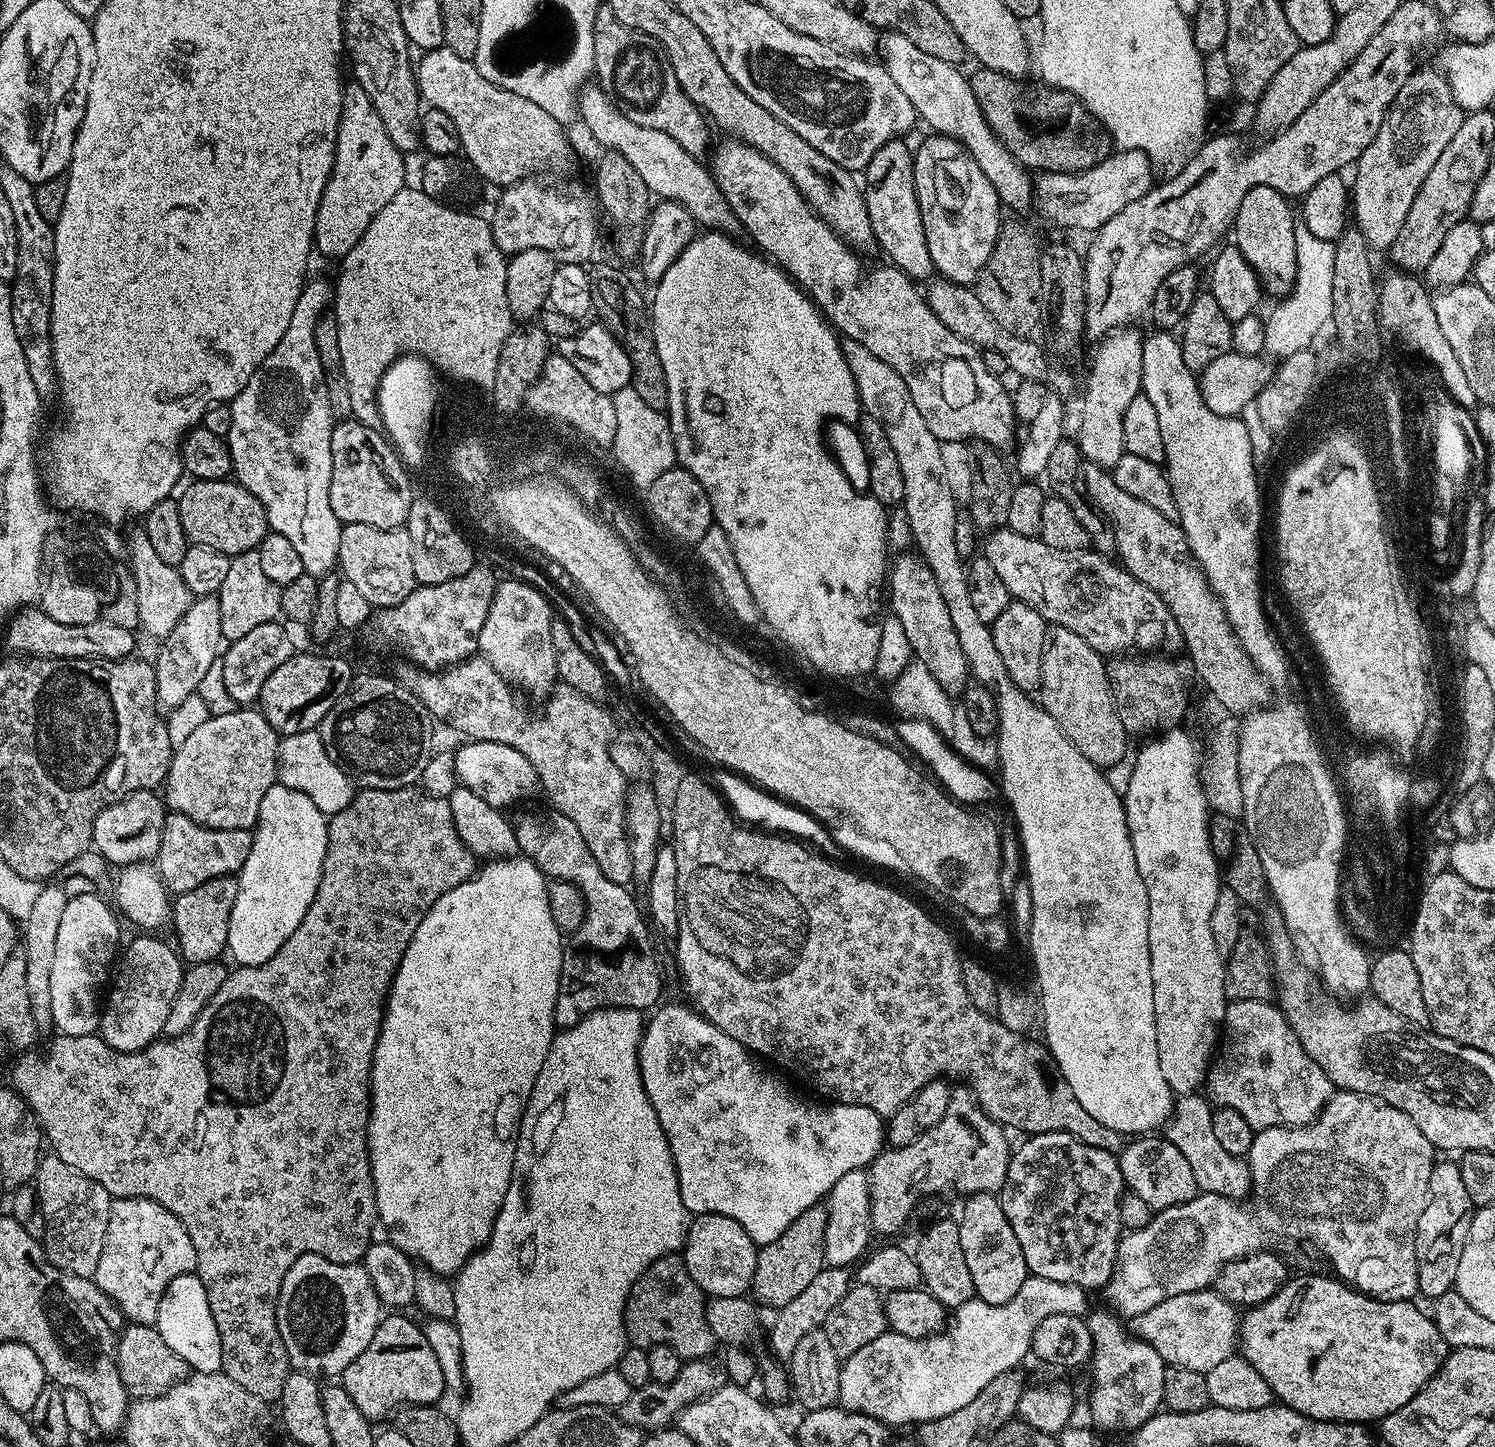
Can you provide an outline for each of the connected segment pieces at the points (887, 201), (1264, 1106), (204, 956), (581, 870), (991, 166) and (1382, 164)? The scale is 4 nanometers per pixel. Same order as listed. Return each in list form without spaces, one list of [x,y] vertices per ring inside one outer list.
[[[900,138],[886,142],[878,150],[878,154],[870,158],[868,167],[862,173],[862,187],[866,210],[870,214],[870,226],[874,230],[876,248],[888,255],[887,263],[891,267],[901,268],[911,280],[924,282],[933,275],[934,269],[930,250],[926,246],[922,214],[918,210],[912,165],[914,152],[911,147],[908,149],[904,142]]]
[[[1233,1000],[1225,1007],[1222,1039],[1207,1072],[1207,1088],[1219,1107],[1236,1110],[1255,1130],[1308,1124],[1334,1093],[1332,1079],[1304,1049],[1279,1007],[1266,1000]]]
[[[236,876],[210,878],[194,890],[179,893],[170,904],[170,928],[176,931],[175,947],[185,965],[220,960],[225,955],[230,934],[230,910],[234,910],[234,898],[238,898]]]
[[[555,810],[547,811],[528,812],[525,816],[514,820],[516,847],[527,859],[536,863],[538,870],[544,873],[549,881],[565,880],[572,883],[585,899],[584,920],[580,928],[571,933],[564,950],[560,993],[554,1006],[557,1029],[573,1028],[578,1022],[582,1022],[584,1016],[588,1016],[600,1008],[655,1009],[661,1003],[660,968],[656,965],[655,954],[652,953],[653,933],[650,931],[649,921],[646,919],[641,905],[640,908],[636,905],[635,898],[628,893],[629,889],[625,885],[610,882],[610,878],[606,878],[606,874],[602,874],[594,854],[590,854],[590,846],[586,846],[586,842],[582,842],[582,834],[578,831],[578,826],[574,826],[574,822],[570,822],[570,818],[566,818],[566,814]]]
[[[885,31],[879,37],[878,48],[884,57],[884,69],[894,78],[894,83],[906,98],[910,98],[910,106],[914,106],[917,117],[932,127],[933,133],[949,136],[960,143],[963,148],[982,166],[982,174],[990,178],[990,186],[998,194],[1001,205],[1012,208],[1024,208],[1033,203],[1034,180],[1029,169],[1009,154],[1004,143],[994,134],[994,130],[986,122],[982,110],[972,93],[972,86],[967,75],[963,76],[957,65],[942,62],[942,58],[934,58],[934,54],[926,54],[926,50],[918,50],[910,38],[897,32]]]
[[[1417,67],[1406,78],[1374,140],[1354,164],[1356,181],[1350,184],[1350,208],[1354,218],[1356,214],[1355,227],[1364,235],[1369,249],[1391,249],[1398,230],[1402,230],[1402,222],[1406,222],[1414,194],[1418,194],[1426,174],[1438,162],[1438,154],[1446,150],[1464,121],[1464,109],[1454,102],[1443,75],[1432,68]]]

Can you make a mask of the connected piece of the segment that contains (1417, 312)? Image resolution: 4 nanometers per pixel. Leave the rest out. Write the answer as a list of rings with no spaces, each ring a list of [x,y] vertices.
[[[1391,271],[1385,274],[1384,281],[1382,279],[1379,281],[1376,293],[1377,313],[1389,329],[1394,330],[1399,343],[1401,340],[1414,355],[1421,356],[1433,364],[1429,365],[1434,369],[1446,391],[1452,395],[1454,402],[1469,410],[1475,409],[1478,401],[1474,390],[1470,390],[1470,381],[1466,378],[1462,365],[1458,363],[1458,357],[1455,356],[1446,334],[1442,334],[1442,326],[1438,326],[1438,314],[1434,314],[1432,305],[1433,293],[1426,287],[1423,279],[1407,272]]]

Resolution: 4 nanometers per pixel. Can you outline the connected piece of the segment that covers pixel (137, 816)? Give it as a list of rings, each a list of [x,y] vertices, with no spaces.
[[[155,791],[131,792],[126,798],[108,804],[98,818],[94,818],[91,847],[97,848],[115,866],[155,861],[158,846],[162,846],[165,815],[166,805]]]

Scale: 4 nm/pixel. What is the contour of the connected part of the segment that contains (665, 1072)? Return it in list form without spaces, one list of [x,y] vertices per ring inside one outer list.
[[[668,1004],[657,1007],[647,1017],[644,1025],[644,1036],[640,1040],[640,1077],[642,1086],[654,1106],[654,1114],[658,1114],[660,1129],[666,1134],[666,1142],[672,1151],[672,1161],[676,1167],[678,1178],[678,1190],[682,1194],[682,1202],[689,1214],[701,1216],[702,1214],[726,1214],[726,1218],[734,1218],[746,1234],[758,1246],[774,1242],[798,1214],[817,1207],[827,1197],[828,1192],[842,1178],[842,1174],[850,1174],[850,1170],[859,1168],[867,1169],[872,1161],[880,1155],[886,1144],[886,1120],[885,1117],[874,1114],[874,1110],[866,1110],[866,1106],[854,1106],[853,1104],[837,1104],[835,1102],[817,1102],[815,1099],[803,1100],[798,1093],[792,1092],[788,1084],[783,1084],[772,1072],[763,1068],[765,1065],[748,1049],[742,1047],[730,1034],[718,1030],[700,1015],[695,1007],[684,1004]]]

